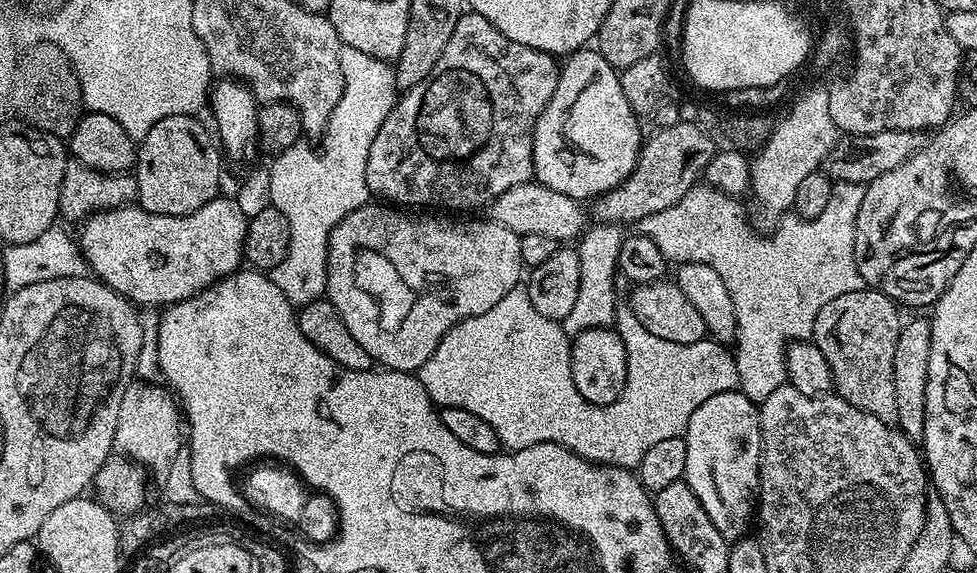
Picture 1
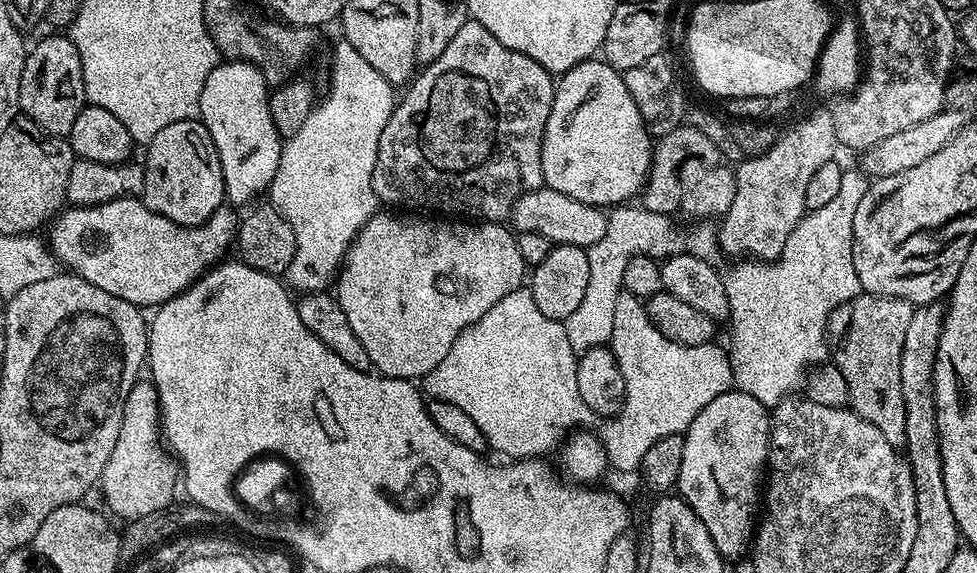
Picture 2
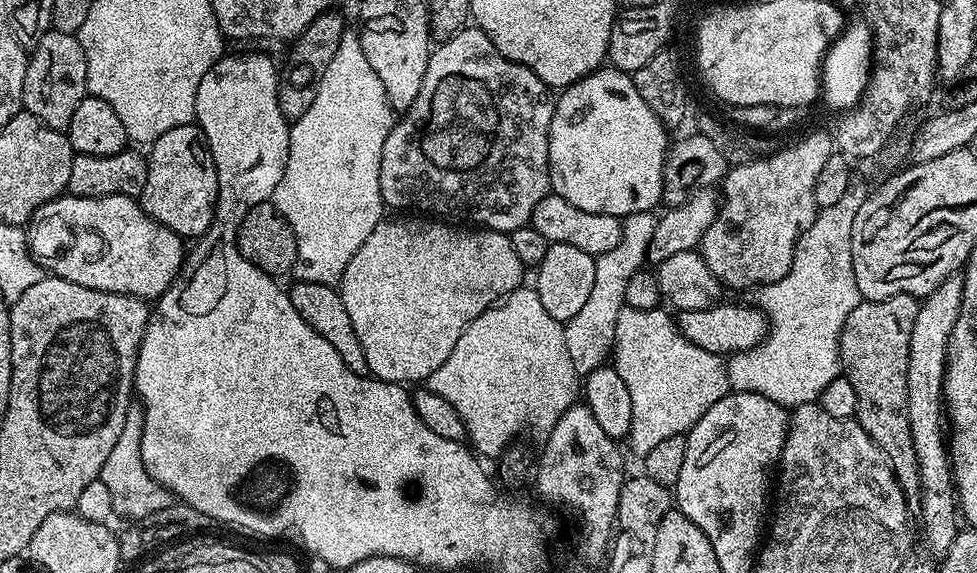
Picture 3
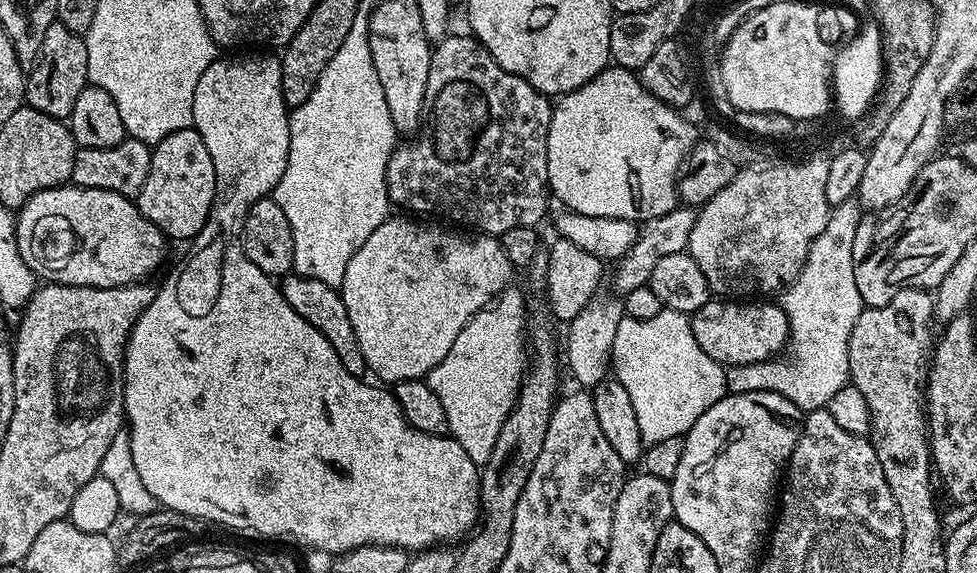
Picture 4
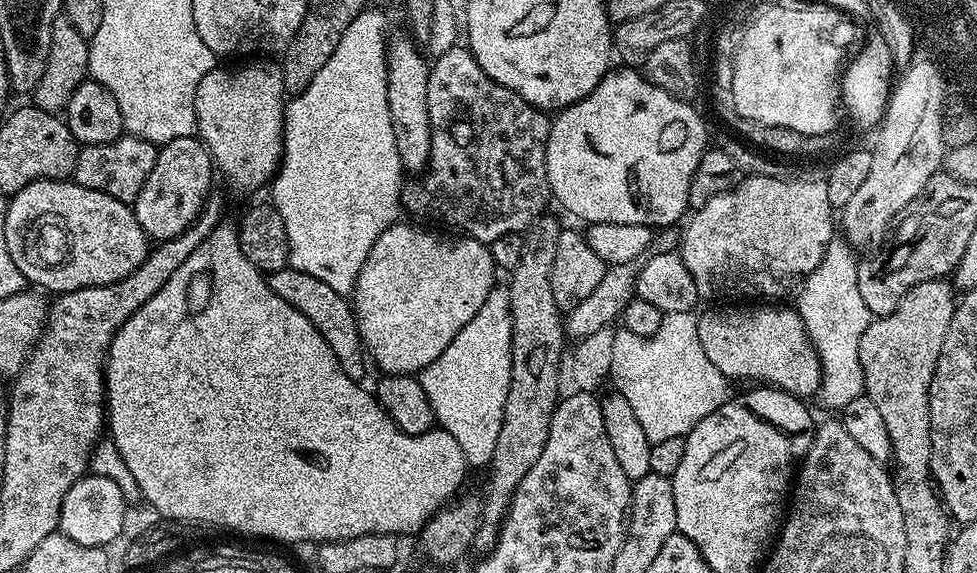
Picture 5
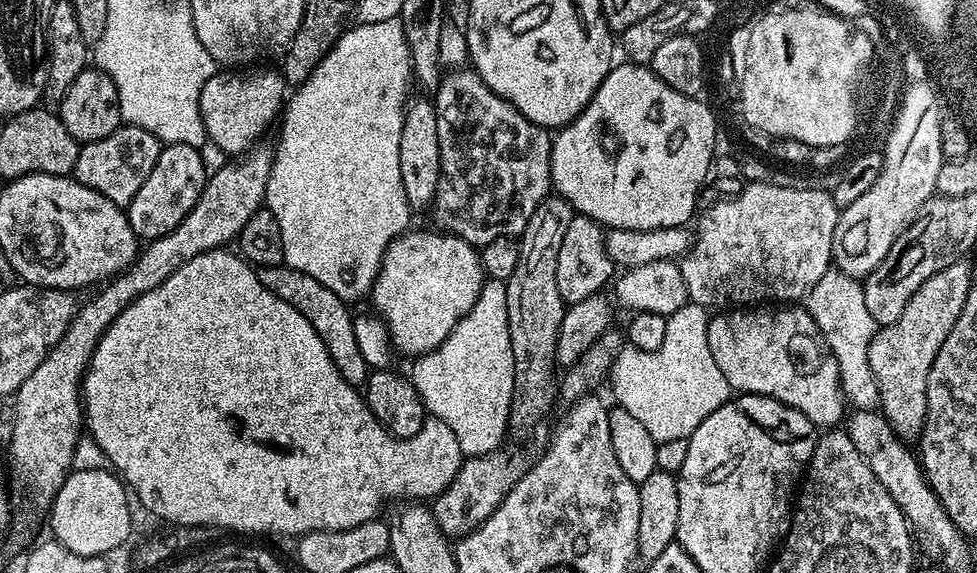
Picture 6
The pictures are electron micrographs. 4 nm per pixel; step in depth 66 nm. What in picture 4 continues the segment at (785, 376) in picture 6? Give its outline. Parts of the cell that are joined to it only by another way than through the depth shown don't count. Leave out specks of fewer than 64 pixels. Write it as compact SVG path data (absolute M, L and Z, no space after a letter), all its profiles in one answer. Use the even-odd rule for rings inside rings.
M710 298L697 312L691 313L694 338L698 338L698 346L714 358L714 362L723 364L728 368L737 368L747 364L757 364L763 360L770 360L781 355L785 351L790 340L788 319L786 314L776 302L741 302L736 298Z

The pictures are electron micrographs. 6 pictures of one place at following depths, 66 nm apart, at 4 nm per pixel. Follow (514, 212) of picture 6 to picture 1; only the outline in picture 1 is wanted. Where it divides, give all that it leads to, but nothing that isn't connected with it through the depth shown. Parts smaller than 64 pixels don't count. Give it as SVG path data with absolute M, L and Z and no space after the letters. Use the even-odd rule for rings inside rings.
M468 10L463 16L458 18L458 24L454 27L454 34L450 37L450 42L446 43L446 48L442 51L442 56L435 63L433 70L420 85L405 91L397 99L396 105L392 107L392 113L382 122L378 134L374 134L374 146L370 146L370 158L366 162L366 186L373 197L387 202L392 206L412 206L408 204L421 204L424 210L452 210L448 208L480 208L491 205L497 196L506 194L510 186L529 183L533 179L532 171L532 132L536 128L538 118L542 110L550 102L554 90L558 86L561 65L557 57L551 56L548 52L534 50L530 46L522 46L522 42L514 42L502 34L482 14Z

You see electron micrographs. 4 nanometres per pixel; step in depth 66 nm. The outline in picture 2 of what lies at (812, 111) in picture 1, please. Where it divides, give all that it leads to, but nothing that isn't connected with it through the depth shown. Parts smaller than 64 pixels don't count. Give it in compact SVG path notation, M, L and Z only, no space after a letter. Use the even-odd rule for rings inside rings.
M831 111L812 112L789 132L781 131L770 150L749 155L735 165L734 202L718 226L718 244L732 258L751 258L756 262L777 260L786 238L801 227L806 215L806 186L811 176L837 155Z

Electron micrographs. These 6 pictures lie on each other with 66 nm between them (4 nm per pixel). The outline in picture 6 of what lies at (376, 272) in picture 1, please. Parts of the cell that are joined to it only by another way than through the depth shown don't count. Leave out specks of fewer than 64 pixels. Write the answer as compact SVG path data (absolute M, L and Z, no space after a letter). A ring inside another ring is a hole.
M413 230L405 231L403 236L398 236L396 241L388 249L388 254L384 258L384 263L381 267L379 276L376 281L372 283L372 290L370 293L370 301L376 309L375 315L383 320L385 326L388 328L389 338L393 349L397 353L405 352L409 358L417 356L425 356L427 352L433 352L438 346L442 346L442 342L446 342L446 338L450 334L450 330L454 330L454 326L467 314L474 306L474 302L478 302L478 294L482 290L485 282L484 267L480 261L480 253L470 242L466 242L462 238L451 234L445 234L443 231L435 230L436 232L412 232Z

